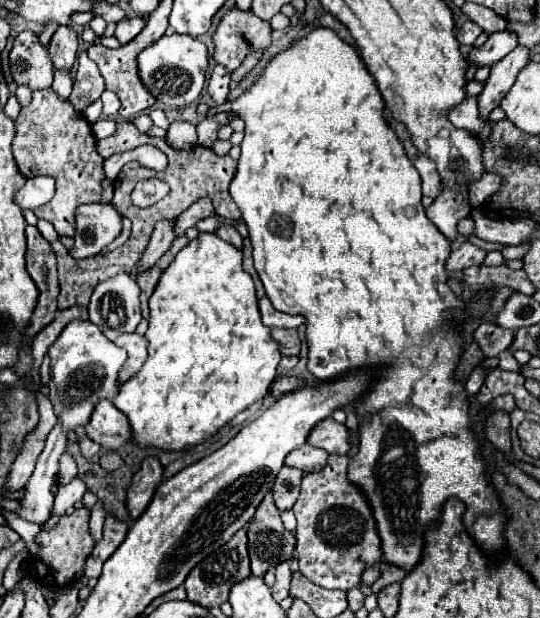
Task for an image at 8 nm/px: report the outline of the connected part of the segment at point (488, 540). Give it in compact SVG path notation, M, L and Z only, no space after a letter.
M316 26L304 38L294 40L286 50L272 56L270 62L266 64L266 68L262 70L262 74L256 78L256 82L232 102L232 110L236 110L240 114L246 128L244 128L244 140L240 144L242 152L238 158L236 176L230 182L230 194L232 194L232 200L238 204L242 218L248 226L250 242L254 248L254 252L252 252L254 268L266 288L266 296L272 300L274 308L288 312L288 314L302 314L306 318L306 340L308 340L308 358L310 358L308 370L314 374L314 378L318 382L326 382L326 380L332 380L340 374L356 370L356 368L368 368L368 366L384 368L378 382L372 386L372 390L356 402L358 418L362 418L364 414L370 414L372 422L360 422L362 438L360 438L358 454L352 458L352 466L348 466L350 480L356 482L360 488L364 488L364 492L372 504L372 510L374 510L374 516L378 522L378 532L382 538L384 558L390 564L402 566L406 570L416 566L416 562L420 560L420 548L424 544L426 528L438 518L442 504L452 496L460 498L468 506L468 510L464 514L468 532L472 532L474 540L480 544L480 548L484 548L484 552L496 556L496 552L500 552L500 548L504 546L502 532L504 532L506 516L504 514L488 514L490 510L500 510L500 502L496 498L496 492L494 492L494 486L490 484L490 480L486 482L484 462L480 460L480 454L478 454L478 442L476 442L474 432L470 430L464 384L454 382L454 368L456 368L460 352L462 352L462 340L460 340L458 330L448 320L450 314L446 310L464 308L464 302L458 300L446 284L448 276L446 276L444 264L450 256L450 242L444 238L444 234L440 234L440 230L424 214L420 176L418 176L416 168L412 166L412 162L408 160L396 132L384 118L382 96L376 88L376 82L368 74L360 54L356 52L356 48L346 44L336 32L332 32L332 28Z

